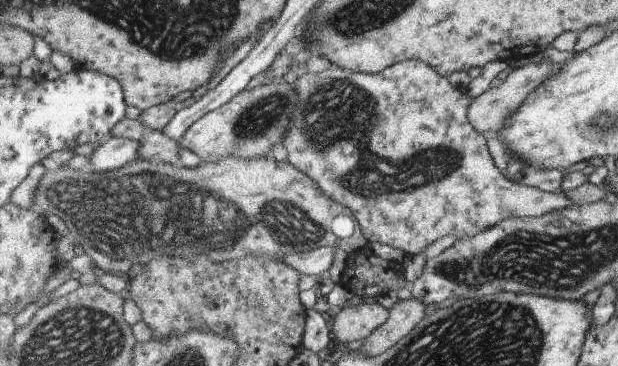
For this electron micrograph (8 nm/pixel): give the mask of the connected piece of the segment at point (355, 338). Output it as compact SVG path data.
M377 302L342 309L334 319L333 334L341 347L356 346L390 318L390 310Z

